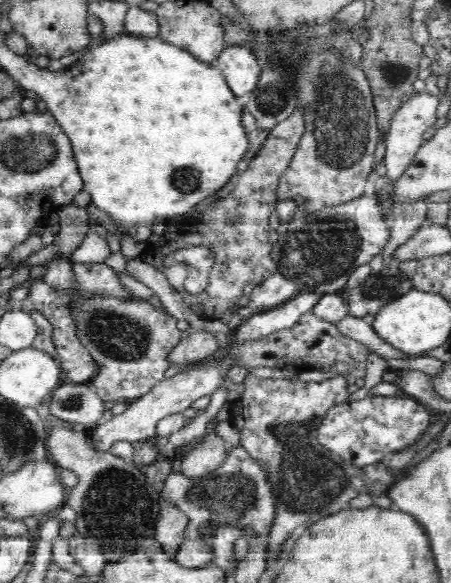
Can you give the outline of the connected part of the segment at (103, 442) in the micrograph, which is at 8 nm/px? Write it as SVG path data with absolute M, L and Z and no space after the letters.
M225 353L225 357L221 356L218 360L211 361L209 364L196 364L181 370L178 374L170 379L164 378L153 386L153 388L141 398L135 399L128 403L128 408L121 414L113 415L108 421L100 421L92 435L89 437L90 443L96 450L110 452L111 446L115 442L126 441L135 443L153 438L156 435L156 426L159 420L175 414L183 412L186 408L191 408L191 404L201 396L207 396L219 387L224 386L223 376L227 376L229 370L233 366L237 366L235 359L229 357Z

